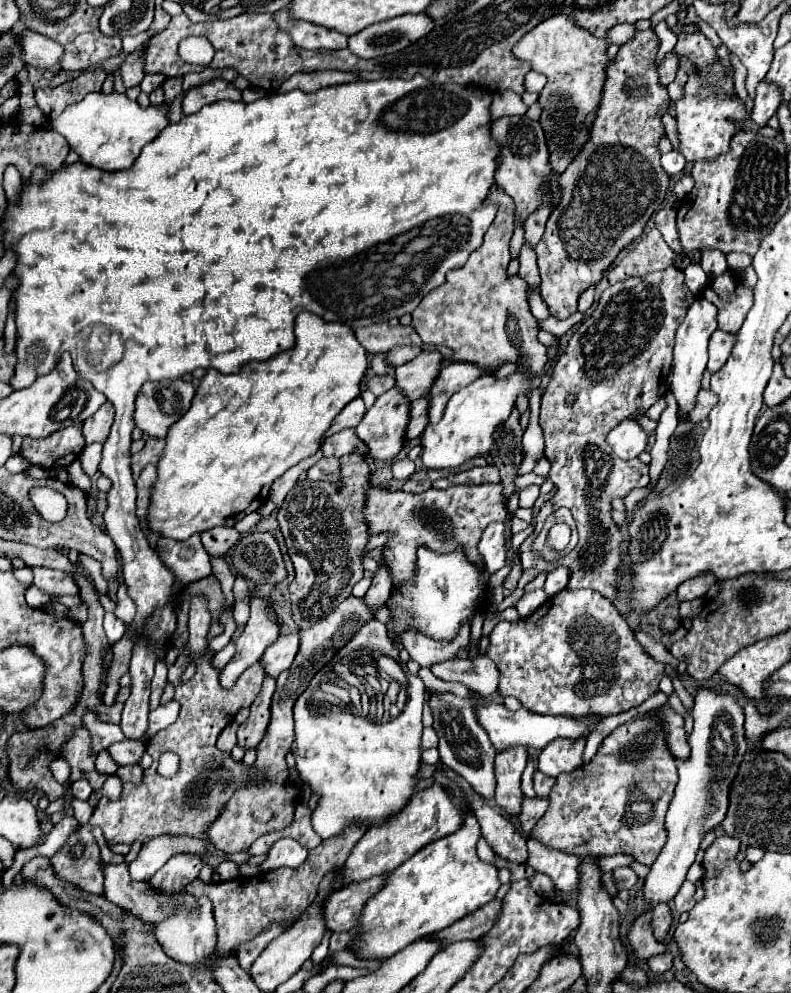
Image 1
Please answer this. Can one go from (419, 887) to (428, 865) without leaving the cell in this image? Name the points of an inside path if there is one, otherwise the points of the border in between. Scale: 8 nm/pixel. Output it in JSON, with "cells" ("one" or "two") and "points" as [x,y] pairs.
{"cells":"one","points":[[424,877]]}

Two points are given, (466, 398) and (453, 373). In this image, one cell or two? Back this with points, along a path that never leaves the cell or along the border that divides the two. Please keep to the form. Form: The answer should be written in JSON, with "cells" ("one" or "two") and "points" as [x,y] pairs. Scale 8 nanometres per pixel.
{"cells":"two","points":[[429,424],[438,423],[442,419],[445,407],[455,393],[476,381],[480,376],[491,373]]}

